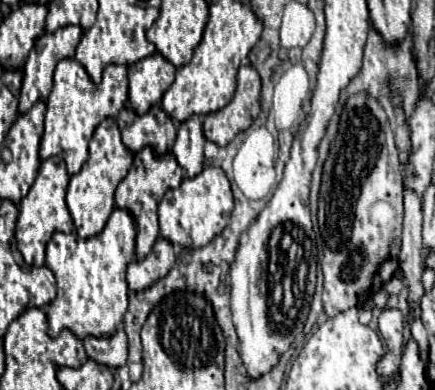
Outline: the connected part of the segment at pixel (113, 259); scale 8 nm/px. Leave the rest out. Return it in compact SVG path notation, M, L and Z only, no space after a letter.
M115 209L105 229L93 239L83 241L77 237L77 233L53 235L53 239L47 243L47 257L45 257L45 267L49 267L57 279L57 297L53 303L45 307L51 337L57 337L63 329L69 329L79 339L85 339L87 335L109 337L117 331L117 325L123 321L123 315L127 311L125 271L127 271L127 265L135 259L135 231L137 229L135 229L133 217L123 209Z

